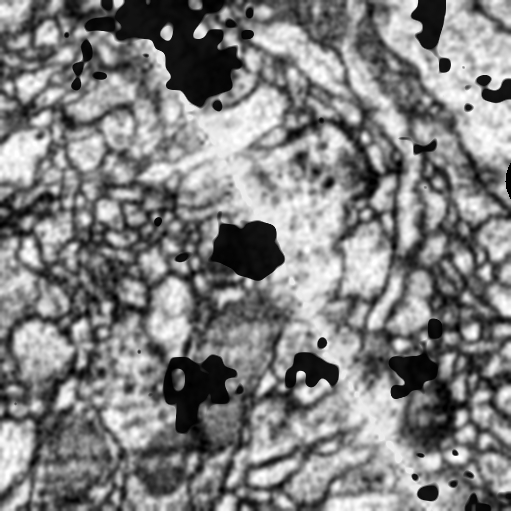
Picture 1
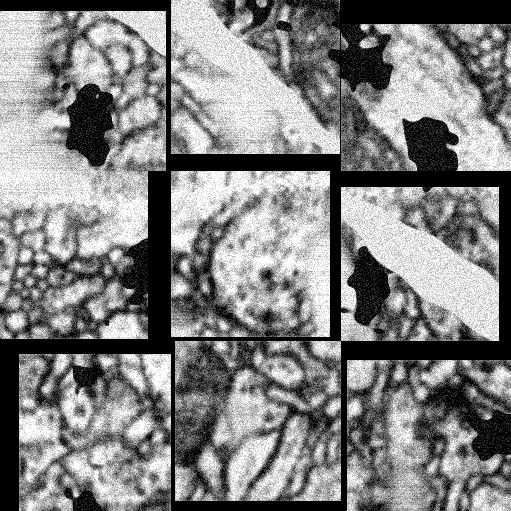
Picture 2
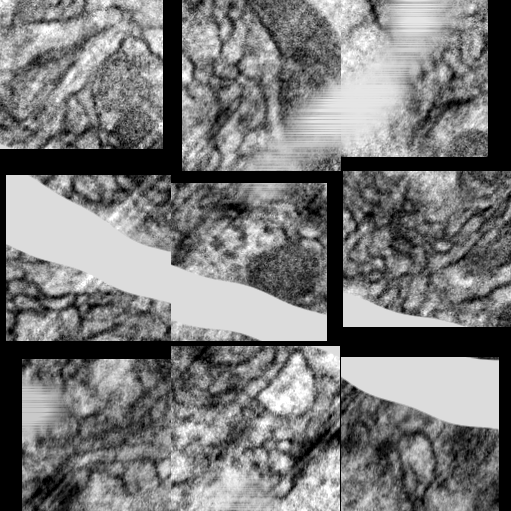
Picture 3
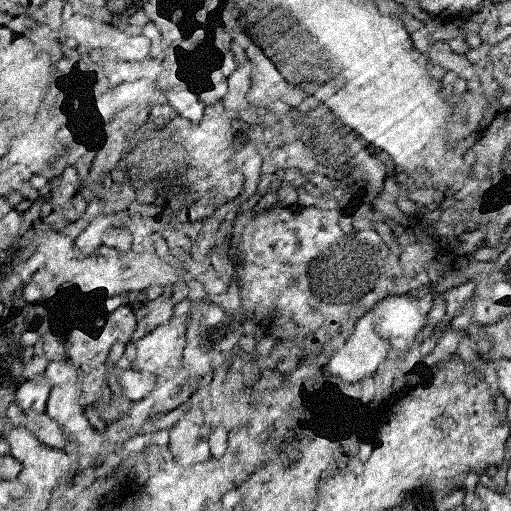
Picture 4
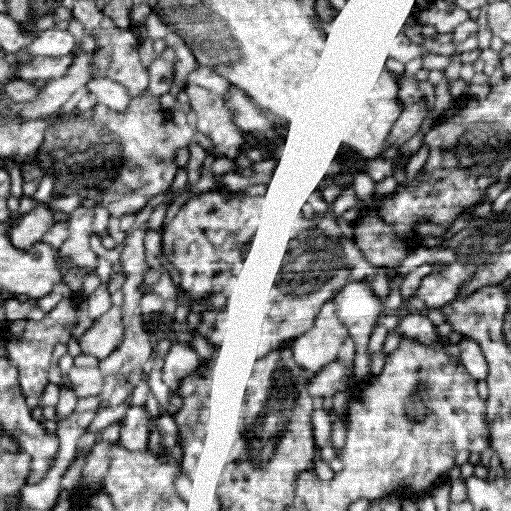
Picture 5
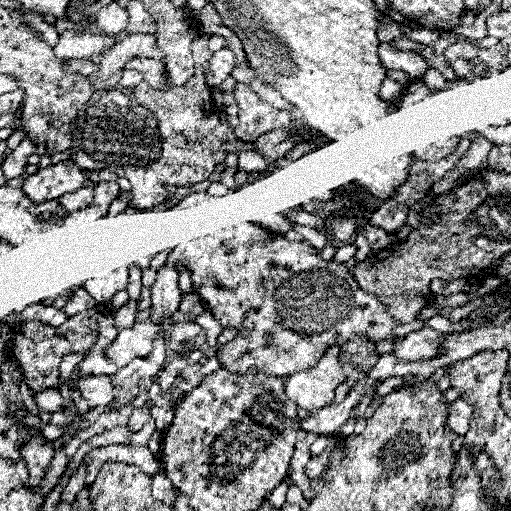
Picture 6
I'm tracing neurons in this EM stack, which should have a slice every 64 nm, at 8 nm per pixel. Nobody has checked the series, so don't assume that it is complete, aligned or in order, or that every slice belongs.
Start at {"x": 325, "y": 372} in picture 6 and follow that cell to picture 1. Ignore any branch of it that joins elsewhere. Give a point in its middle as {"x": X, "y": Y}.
{"x": 367, "y": 250}

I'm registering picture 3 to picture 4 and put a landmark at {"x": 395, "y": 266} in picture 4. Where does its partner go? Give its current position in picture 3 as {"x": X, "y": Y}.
{"x": 351, "y": 250}

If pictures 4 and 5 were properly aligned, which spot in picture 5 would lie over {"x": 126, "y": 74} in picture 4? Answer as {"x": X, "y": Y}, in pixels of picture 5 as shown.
{"x": 52, "y": 71}

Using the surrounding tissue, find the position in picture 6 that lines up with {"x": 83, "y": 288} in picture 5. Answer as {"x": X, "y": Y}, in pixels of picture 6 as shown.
{"x": 110, "y": 302}

